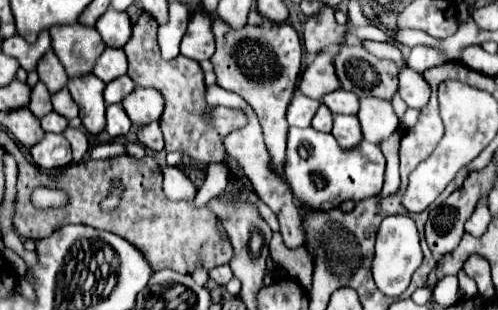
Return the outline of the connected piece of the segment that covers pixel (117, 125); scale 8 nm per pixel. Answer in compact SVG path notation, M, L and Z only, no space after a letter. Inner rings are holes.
M120 103L106 107L106 131L110 137L122 137L130 131L130 119Z

